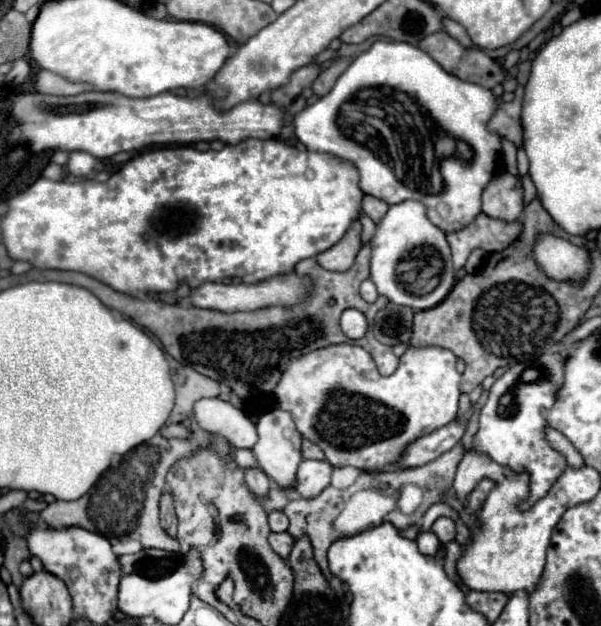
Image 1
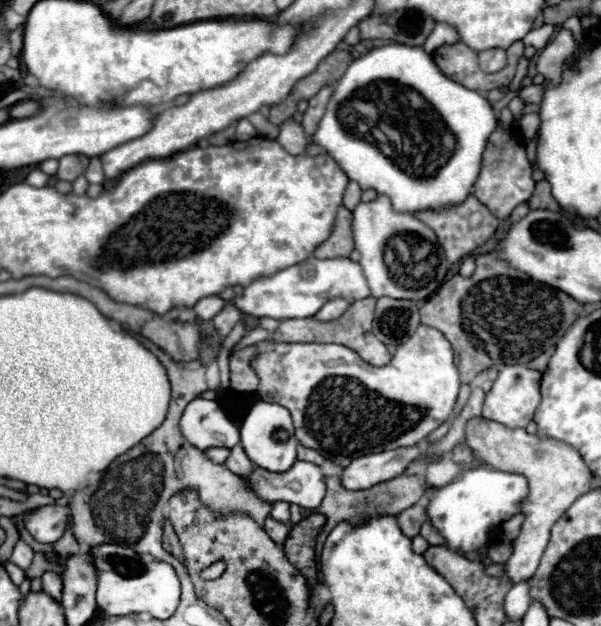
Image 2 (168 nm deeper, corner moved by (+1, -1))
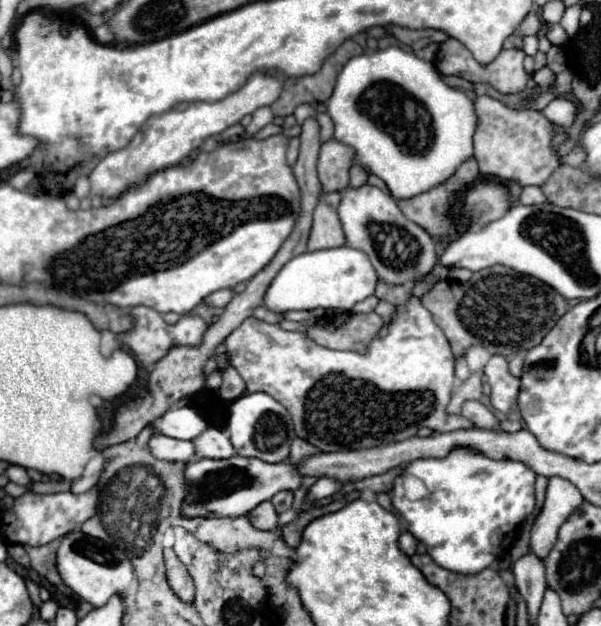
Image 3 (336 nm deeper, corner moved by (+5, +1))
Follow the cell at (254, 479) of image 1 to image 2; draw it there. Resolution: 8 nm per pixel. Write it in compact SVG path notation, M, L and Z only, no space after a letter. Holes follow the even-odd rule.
M237 444L235 448L231 448L231 454L229 454L229 458L225 460L225 466L227 466L231 472L239 474L239 476L247 476L247 474L253 470L253 464L251 464L251 460L247 458L247 454L243 452L241 444Z

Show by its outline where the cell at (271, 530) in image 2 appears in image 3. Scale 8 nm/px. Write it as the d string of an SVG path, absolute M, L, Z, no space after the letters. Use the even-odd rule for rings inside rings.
M261 502L257 508L253 508L249 512L249 520L259 530L275 530L279 526L277 512L271 502Z

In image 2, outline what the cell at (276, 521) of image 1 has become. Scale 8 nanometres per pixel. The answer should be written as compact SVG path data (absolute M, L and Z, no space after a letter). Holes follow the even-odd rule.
M275 502L271 516L279 522L289 522L289 504L287 502Z

